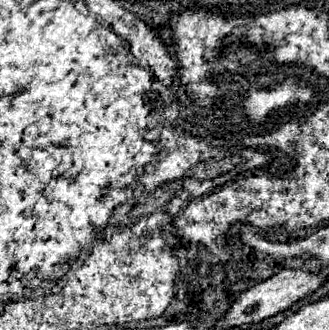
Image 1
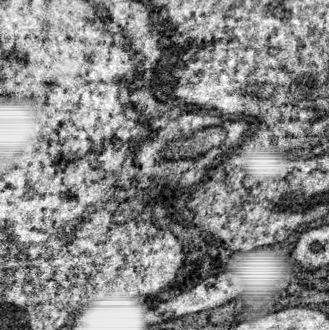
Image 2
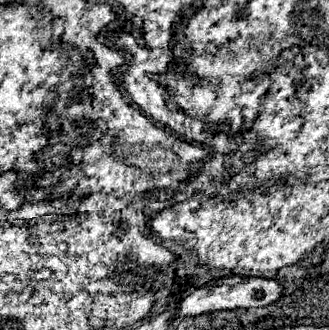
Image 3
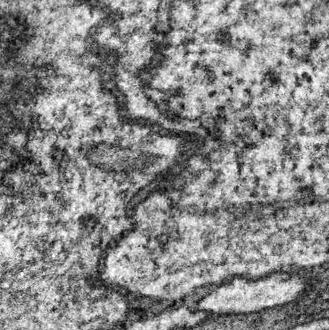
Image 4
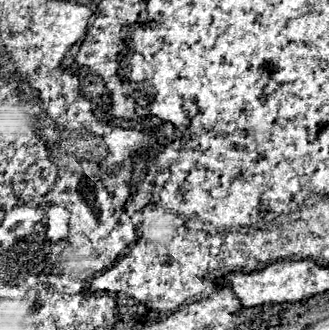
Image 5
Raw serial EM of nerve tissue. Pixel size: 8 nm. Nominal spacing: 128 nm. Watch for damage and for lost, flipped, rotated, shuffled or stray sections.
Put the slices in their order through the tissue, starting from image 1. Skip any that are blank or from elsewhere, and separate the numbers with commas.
1, 2, 3, 4, 5

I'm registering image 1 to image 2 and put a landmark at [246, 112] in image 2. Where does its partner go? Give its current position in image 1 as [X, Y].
[235, 151]

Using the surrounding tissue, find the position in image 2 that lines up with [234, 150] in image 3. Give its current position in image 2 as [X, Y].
[255, 132]

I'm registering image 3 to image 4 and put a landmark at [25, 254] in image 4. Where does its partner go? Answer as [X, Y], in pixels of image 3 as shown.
[36, 251]

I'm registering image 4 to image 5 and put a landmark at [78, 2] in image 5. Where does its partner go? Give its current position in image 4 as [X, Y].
[83, 6]

